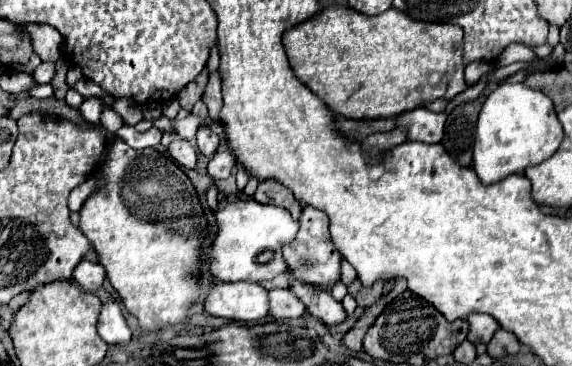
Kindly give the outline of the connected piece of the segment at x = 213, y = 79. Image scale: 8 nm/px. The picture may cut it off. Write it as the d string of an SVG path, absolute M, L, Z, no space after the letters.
M214 70L210 72L210 80L208 80L208 86L206 86L206 92L204 92L204 102L208 106L208 112L210 112L210 120L218 122L220 120L220 110L222 110L222 78L220 78L220 72Z

